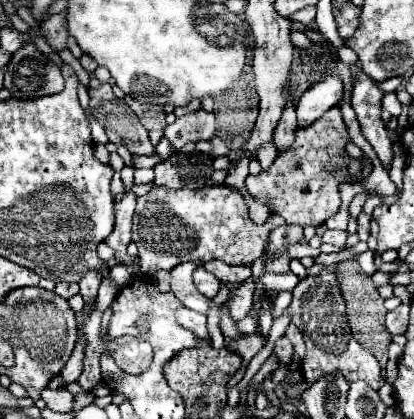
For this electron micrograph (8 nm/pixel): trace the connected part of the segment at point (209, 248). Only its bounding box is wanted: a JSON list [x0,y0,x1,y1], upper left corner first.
[132,184,284,274]

